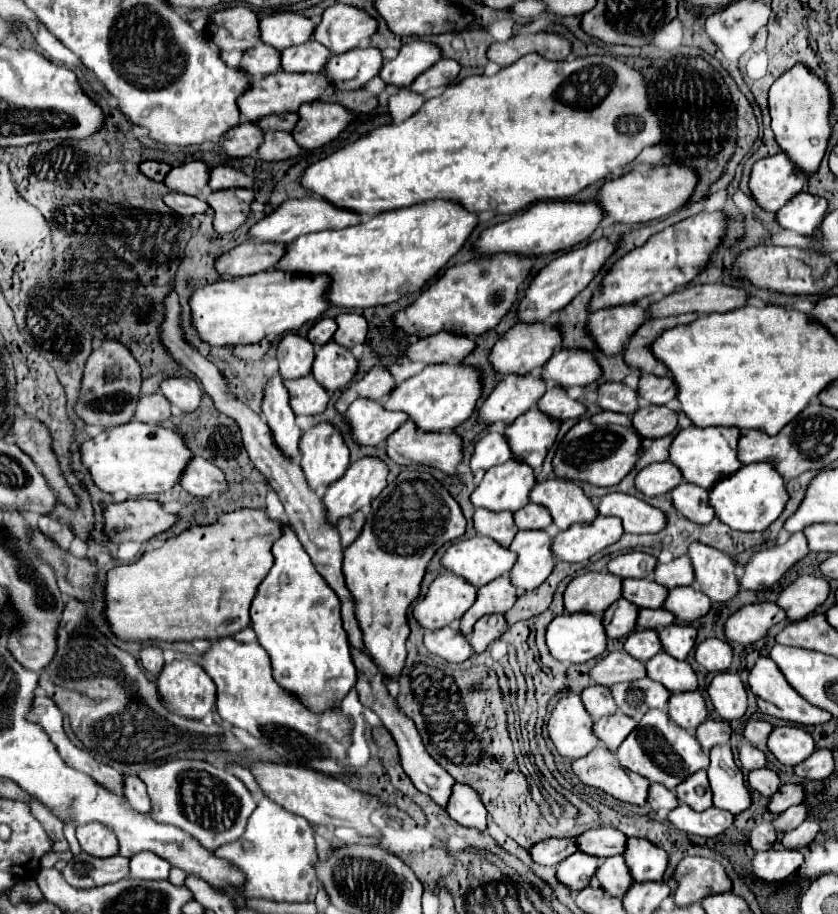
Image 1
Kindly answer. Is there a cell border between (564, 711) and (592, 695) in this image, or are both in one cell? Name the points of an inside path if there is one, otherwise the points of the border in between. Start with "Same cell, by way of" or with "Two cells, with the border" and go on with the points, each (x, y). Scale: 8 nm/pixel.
Two cells, with the border (579, 692), (585, 710), (591, 715), (591, 718), (594, 721)

